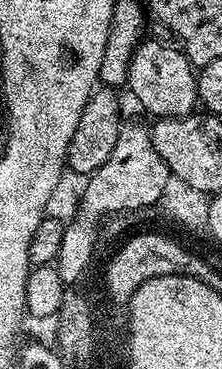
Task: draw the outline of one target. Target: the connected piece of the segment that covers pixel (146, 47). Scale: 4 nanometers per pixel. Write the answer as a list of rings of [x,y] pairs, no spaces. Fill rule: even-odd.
[[[146,39],[133,49],[131,66],[129,67],[128,91],[133,91],[133,96],[150,112],[150,117],[160,118],[163,116],[188,116],[198,107],[197,103],[197,73],[193,63],[188,60],[180,47],[172,43],[160,44],[157,40]]]

